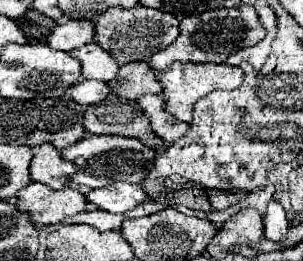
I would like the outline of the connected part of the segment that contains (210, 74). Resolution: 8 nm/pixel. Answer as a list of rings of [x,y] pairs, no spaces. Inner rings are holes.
[[[173,63],[169,69],[157,73],[157,79],[163,83],[161,95],[167,101],[169,113],[185,123],[193,119],[193,107],[201,97],[205,97],[207,93],[215,89],[223,89],[223,91],[239,89],[243,85],[243,77],[245,73],[241,67],[231,67],[227,63],[221,63],[221,65],[217,63]]]

